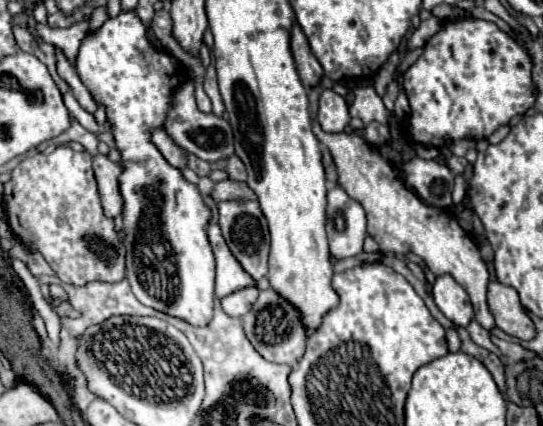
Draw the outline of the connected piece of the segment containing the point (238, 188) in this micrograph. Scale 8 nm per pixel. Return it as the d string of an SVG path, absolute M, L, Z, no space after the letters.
M230 179L216 183L210 197L216 203L228 201L228 199L256 199L256 195L250 191L250 187L246 187L246 183L238 183L238 181L230 181Z

